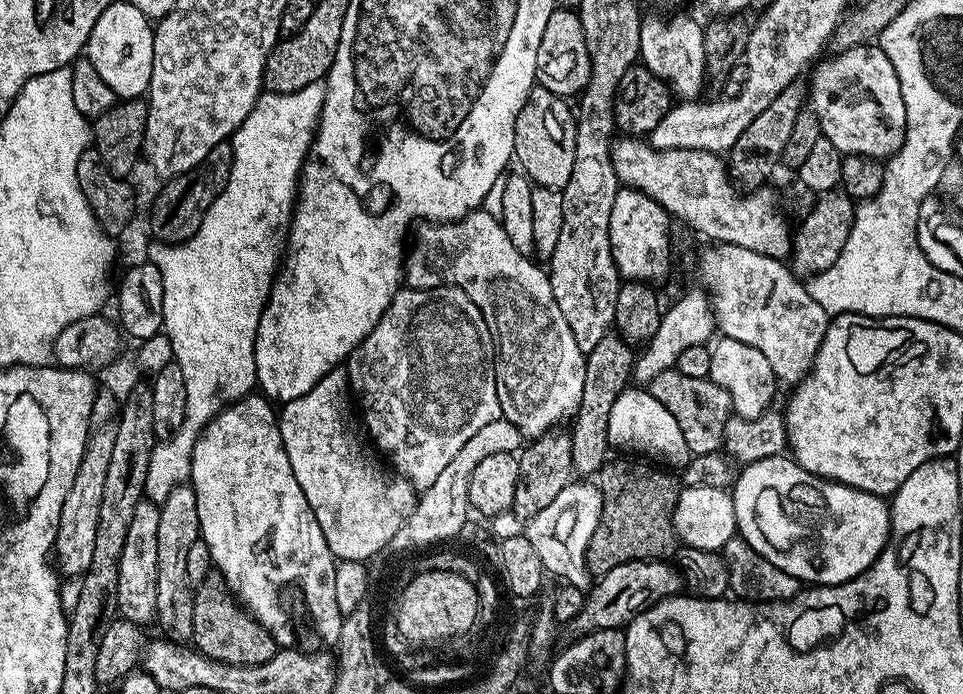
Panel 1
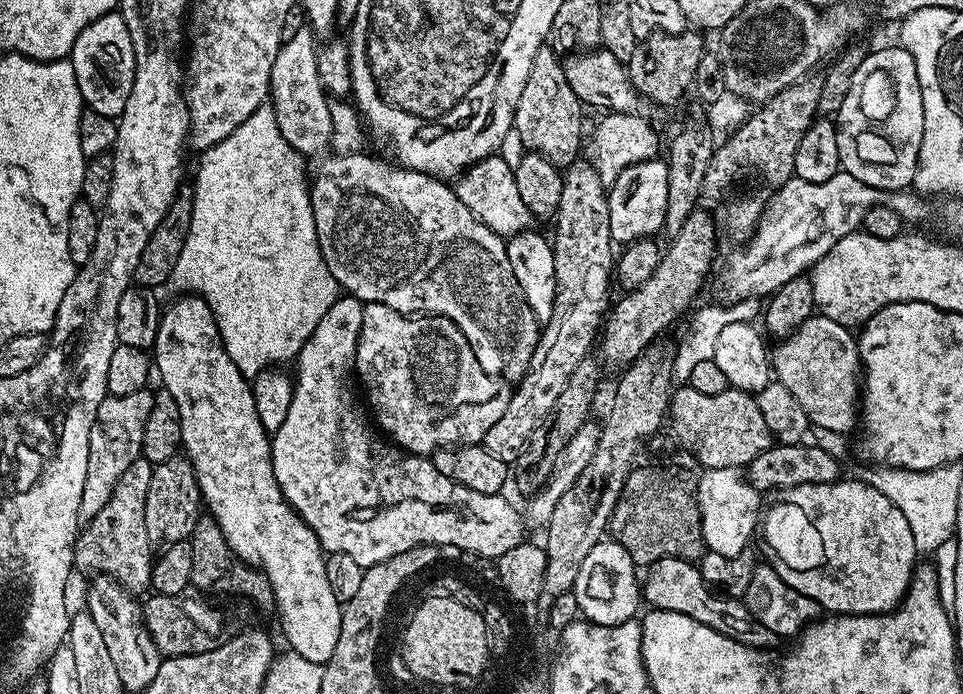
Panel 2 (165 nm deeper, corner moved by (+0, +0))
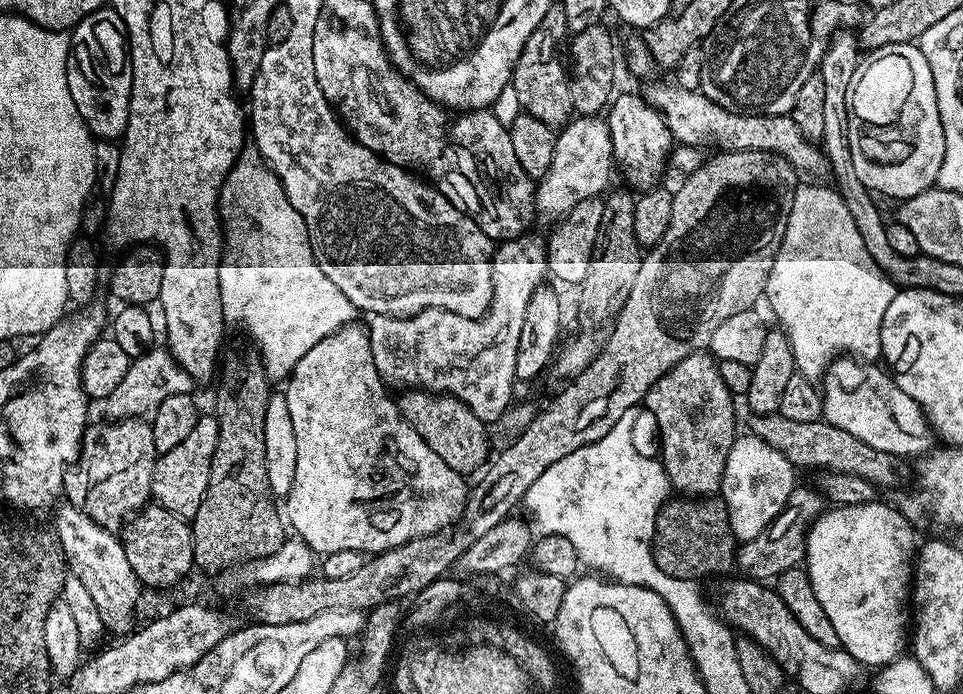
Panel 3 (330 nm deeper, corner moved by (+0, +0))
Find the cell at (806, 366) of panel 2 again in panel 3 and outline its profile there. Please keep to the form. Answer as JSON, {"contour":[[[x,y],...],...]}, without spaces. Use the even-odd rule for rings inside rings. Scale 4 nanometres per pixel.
{"contour":[[[856,358],[832,360],[822,377],[823,419],[838,426],[838,430],[846,430],[846,434],[854,434],[854,438],[862,438],[862,442],[866,442],[866,446],[874,446],[874,450],[886,450],[886,454],[916,458],[927,453],[933,447],[932,440],[934,441],[927,416],[914,402],[914,398],[910,398],[906,390],[898,387],[895,379],[883,367],[876,367],[880,366],[872,362],[861,362]]]}

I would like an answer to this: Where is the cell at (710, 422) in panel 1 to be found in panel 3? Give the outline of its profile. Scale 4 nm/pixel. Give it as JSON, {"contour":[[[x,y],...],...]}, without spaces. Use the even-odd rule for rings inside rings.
{"contour":[[[773,414],[756,416],[754,422],[755,435],[760,436],[774,450],[781,452],[797,469],[818,468],[817,470],[858,475],[882,490],[896,490],[909,483],[907,480],[908,474],[910,478],[910,464],[905,457],[886,454],[886,450],[874,450],[874,446],[866,446],[862,438],[854,438],[854,434],[838,430],[838,426],[828,423],[823,418],[818,422],[790,422],[790,418]]]}

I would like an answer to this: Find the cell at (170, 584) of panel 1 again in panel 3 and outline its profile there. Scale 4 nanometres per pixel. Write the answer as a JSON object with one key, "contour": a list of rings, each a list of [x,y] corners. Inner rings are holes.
{"contour":[[[201,415],[200,420],[194,422],[194,430],[190,430],[190,435],[180,445],[157,455],[151,495],[155,503],[184,520],[192,521],[194,514],[198,514],[198,506],[202,506],[202,498],[210,482],[210,466],[214,458],[214,446],[218,446],[219,429],[215,415]]]}

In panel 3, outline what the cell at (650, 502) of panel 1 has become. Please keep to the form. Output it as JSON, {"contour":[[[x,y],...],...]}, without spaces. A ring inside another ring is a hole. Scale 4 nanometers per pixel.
{"contour":[[[720,498],[669,499],[656,516],[656,533],[652,539],[652,557],[666,574],[679,580],[696,580],[700,576],[720,576],[733,571],[738,541],[730,530],[730,518]]]}

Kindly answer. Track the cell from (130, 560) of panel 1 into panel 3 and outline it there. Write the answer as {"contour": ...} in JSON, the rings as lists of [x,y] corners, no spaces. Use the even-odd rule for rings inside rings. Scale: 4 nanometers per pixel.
{"contour":[[[147,419],[103,423],[93,423],[85,431],[84,443],[80,445],[80,459],[64,474],[63,495],[67,503],[80,508],[98,526],[116,530],[149,503],[158,453],[152,425]]]}

